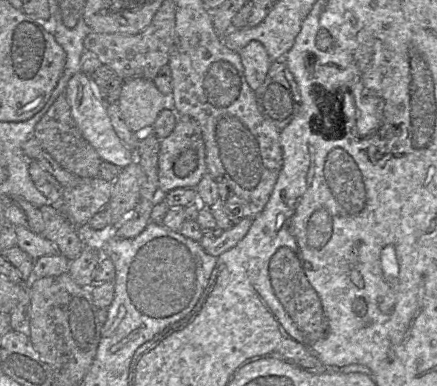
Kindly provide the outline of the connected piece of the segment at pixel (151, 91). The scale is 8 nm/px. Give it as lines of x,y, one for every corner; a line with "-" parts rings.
132,78
123,80
118,106
127,126
133,131
152,129
159,113
167,107
168,98
152,80

